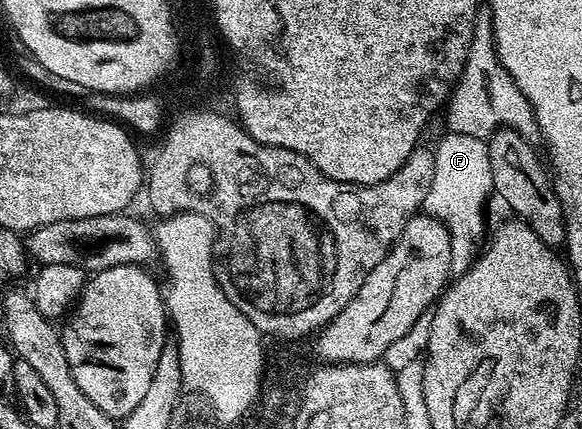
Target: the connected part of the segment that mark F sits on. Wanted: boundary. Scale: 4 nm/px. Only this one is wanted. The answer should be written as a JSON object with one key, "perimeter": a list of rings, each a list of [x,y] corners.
{"perimeter":[[[448,131],[446,135],[441,137],[439,145],[434,145],[433,148],[433,183],[426,195],[422,211],[442,221],[450,230],[451,273],[456,276],[471,268],[473,261],[482,251],[487,234],[484,206],[494,188],[487,140],[473,138],[473,134],[457,134],[453,131]]]}

